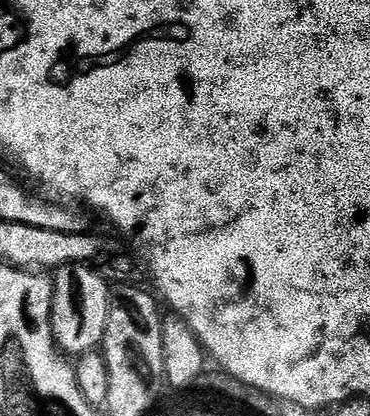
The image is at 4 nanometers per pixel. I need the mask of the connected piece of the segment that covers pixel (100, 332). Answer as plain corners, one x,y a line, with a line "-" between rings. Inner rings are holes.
86,264
61,266
53,275
54,299
52,300
52,328
54,340
63,355
81,356
97,351
108,324
112,286
105,278

